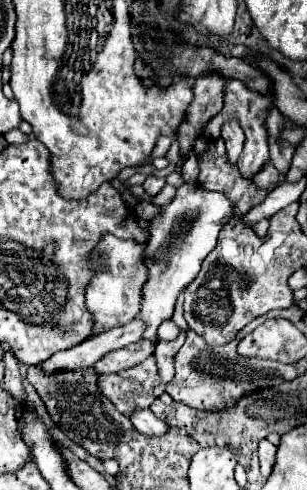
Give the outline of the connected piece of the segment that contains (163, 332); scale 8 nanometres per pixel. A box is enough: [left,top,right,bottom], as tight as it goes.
[157,320,179,340]

